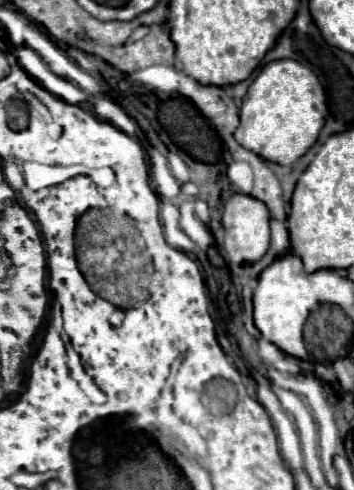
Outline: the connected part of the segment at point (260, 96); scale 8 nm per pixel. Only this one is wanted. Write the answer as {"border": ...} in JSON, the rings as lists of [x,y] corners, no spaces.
{"border":[[[275,60],[269,62],[261,68],[259,76],[251,82],[247,96],[243,98],[241,106],[241,124],[235,130],[235,140],[255,152],[257,156],[281,164],[281,166],[291,166],[297,158],[301,158],[315,142],[317,136],[325,124],[325,114],[327,114],[327,104],[325,104],[325,92],[319,82],[319,78],[301,62],[297,60]]]}

